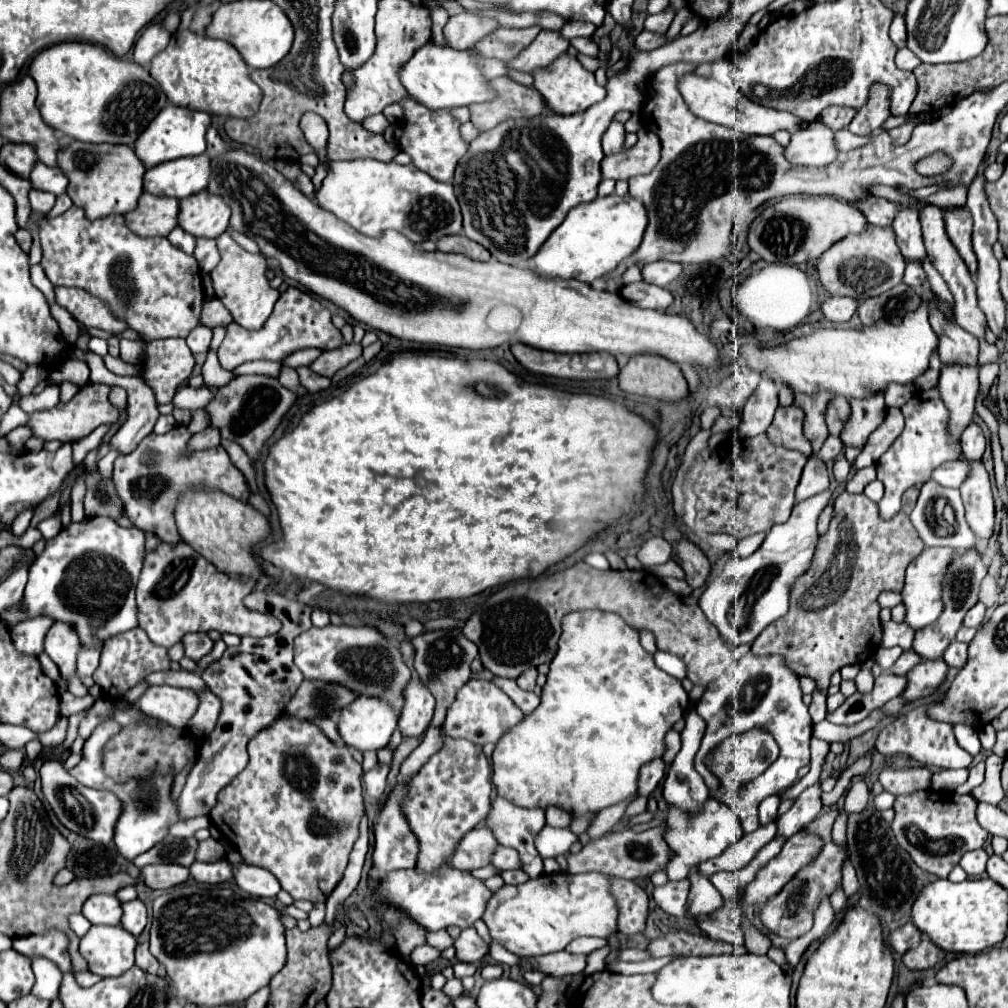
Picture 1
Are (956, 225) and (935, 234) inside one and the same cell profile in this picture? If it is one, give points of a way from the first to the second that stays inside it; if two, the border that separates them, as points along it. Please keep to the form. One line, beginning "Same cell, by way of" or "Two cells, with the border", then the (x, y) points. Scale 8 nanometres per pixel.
Two cells, with the border (942, 209), (946, 233), (959, 251), (965, 264), (967, 264), (969, 272), (974, 277)

